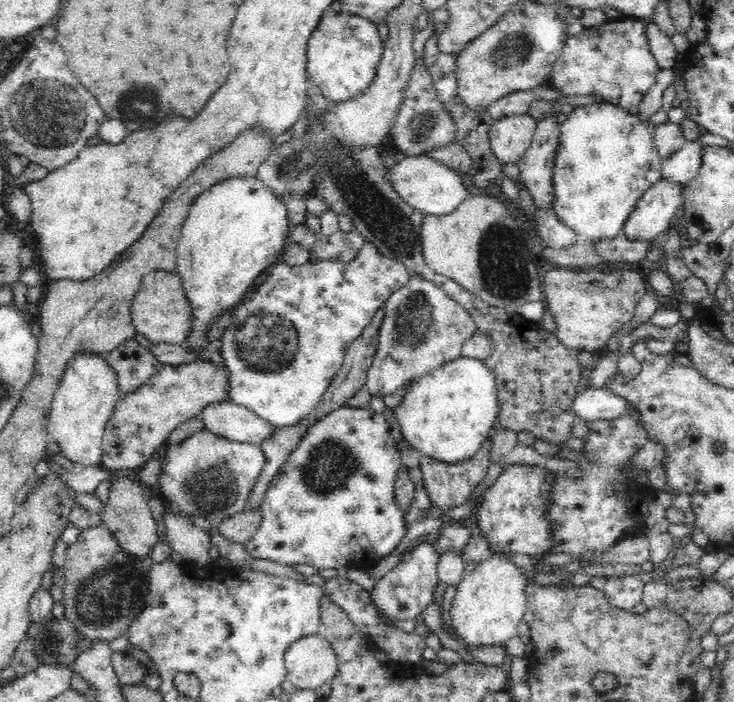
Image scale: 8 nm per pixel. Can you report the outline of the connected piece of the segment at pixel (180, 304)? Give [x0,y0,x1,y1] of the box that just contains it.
[131,269,192,345]

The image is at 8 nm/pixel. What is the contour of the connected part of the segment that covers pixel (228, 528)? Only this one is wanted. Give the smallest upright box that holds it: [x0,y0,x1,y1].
[217,508,262,545]

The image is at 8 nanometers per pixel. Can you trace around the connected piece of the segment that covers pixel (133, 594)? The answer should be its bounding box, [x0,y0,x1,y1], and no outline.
[63,524,150,643]

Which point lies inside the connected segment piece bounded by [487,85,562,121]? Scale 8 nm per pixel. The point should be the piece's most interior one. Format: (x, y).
(517, 103)

